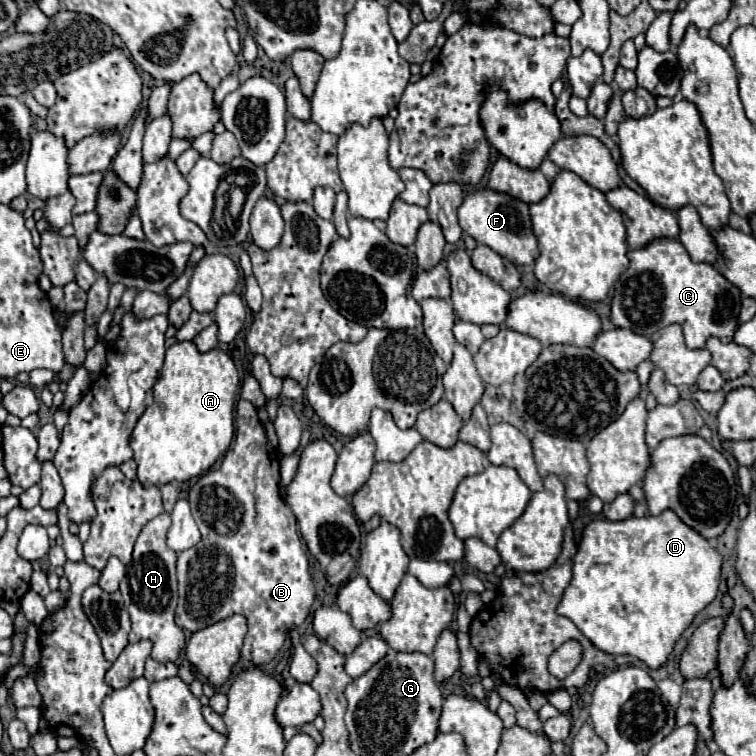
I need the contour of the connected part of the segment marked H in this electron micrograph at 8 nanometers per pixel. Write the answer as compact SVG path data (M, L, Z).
M166 512L156 516L142 528L134 544L132 562L126 566L126 576L120 582L120 592L132 620L130 642L150 640L154 644L150 656L158 662L168 662L168 660L174 662L186 644L184 630L174 622L174 610L178 602L178 588L176 588L178 554L170 550L166 544L168 528L170 528L170 514Z

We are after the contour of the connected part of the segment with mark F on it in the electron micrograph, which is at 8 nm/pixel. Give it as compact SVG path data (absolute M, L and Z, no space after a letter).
M492 188L472 190L464 196L458 208L458 220L462 230L470 234L478 244L490 246L494 252L502 254L504 258L510 258L516 266L534 264L538 248L536 248L536 238L532 234L532 222L528 216L526 202L504 192L496 192Z

